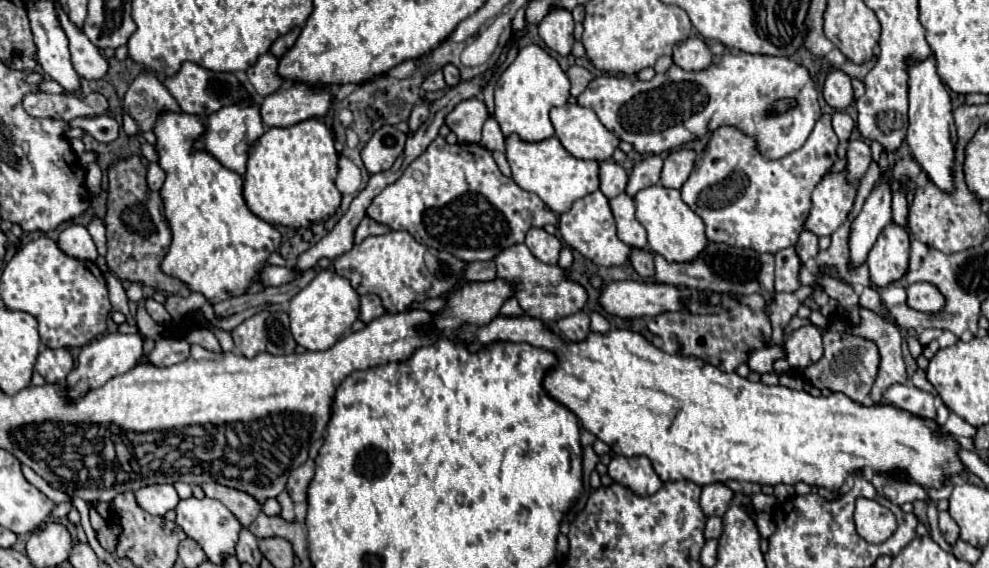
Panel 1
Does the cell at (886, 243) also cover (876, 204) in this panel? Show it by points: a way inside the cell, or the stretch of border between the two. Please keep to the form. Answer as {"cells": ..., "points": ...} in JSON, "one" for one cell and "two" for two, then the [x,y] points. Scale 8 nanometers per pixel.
{"cells":"two","points":[[866,264],[867,256],[875,245],[879,234],[881,234],[887,224],[891,223]]}

